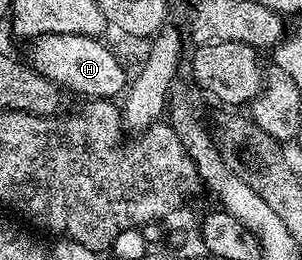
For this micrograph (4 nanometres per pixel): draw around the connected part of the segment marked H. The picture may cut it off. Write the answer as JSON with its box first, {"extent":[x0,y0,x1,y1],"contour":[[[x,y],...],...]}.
{"extent":[31,35,127,100],"contour":[[[40,35],[31,43],[31,66],[44,79],[60,85],[66,92],[74,91],[77,95],[85,95],[81,97],[86,100],[116,100],[127,87],[125,67],[113,56],[112,49],[101,42],[105,41],[92,35]]]}

